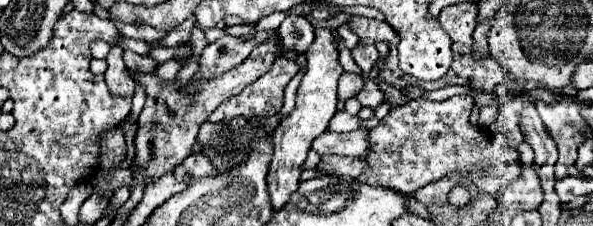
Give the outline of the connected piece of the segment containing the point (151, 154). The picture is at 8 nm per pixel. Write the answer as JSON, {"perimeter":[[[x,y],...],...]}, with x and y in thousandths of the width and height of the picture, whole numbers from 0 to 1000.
{"perimeter":[[[450,186],[450,204],[433,204],[420,257],[413,257],[403,292],[376,319],[373,336],[359,336],[352,354],[319,354],[319,416],[315,389],[302,363],[278,363],[258,319],[231,319],[221,327],[231,372],[245,389],[248,451],[241,469],[233,522],[233,562],[228,588],[228,699],[224,699],[224,823],[231,814],[261,814],[272,779],[295,761],[298,735],[325,673],[329,602],[336,558],[349,531],[349,513],[390,425],[400,425],[417,372],[430,363],[433,336],[444,336],[467,248],[467,186]]]}

